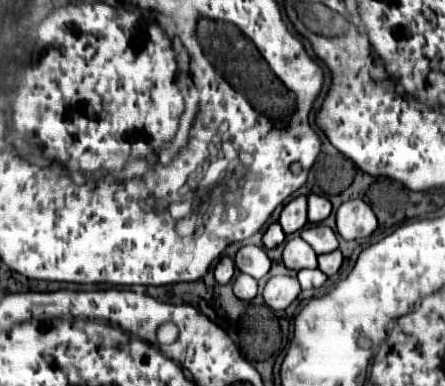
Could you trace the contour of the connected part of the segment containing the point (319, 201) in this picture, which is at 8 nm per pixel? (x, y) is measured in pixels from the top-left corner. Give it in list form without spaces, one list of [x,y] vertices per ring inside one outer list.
[[[309,195],[309,221],[311,223],[321,223],[331,215],[331,201],[323,195]]]

